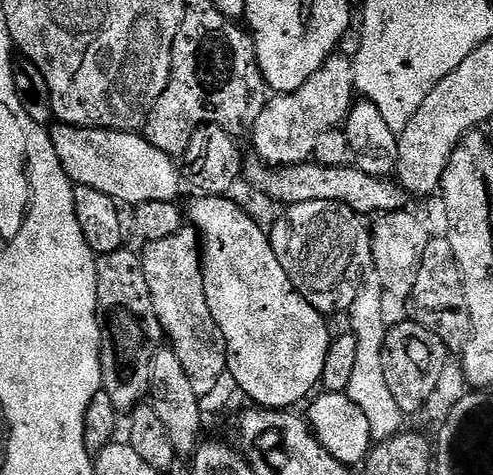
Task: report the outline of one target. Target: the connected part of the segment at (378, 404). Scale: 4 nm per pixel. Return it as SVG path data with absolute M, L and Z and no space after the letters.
M378 281L364 282L363 287L357 293L357 301L353 301L349 312L351 318L350 334L357 341L357 362L353 368L353 378L349 380L346 395L351 398L353 405L365 413L369 421L372 440L382 441L392 439L394 435L404 430L405 416L401 405L393 398L393 392L385 381L385 365L383 364L383 346L389 330L387 315L383 312L383 299L385 292L383 284Z

